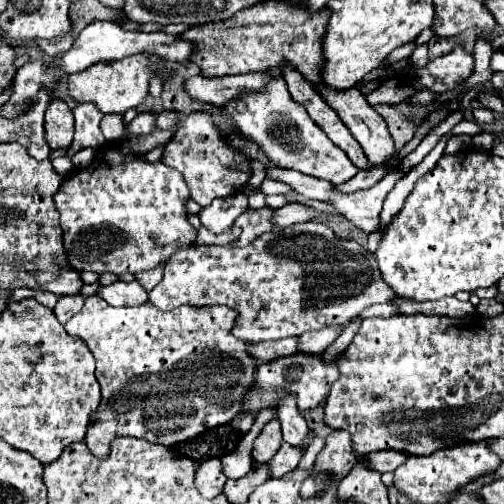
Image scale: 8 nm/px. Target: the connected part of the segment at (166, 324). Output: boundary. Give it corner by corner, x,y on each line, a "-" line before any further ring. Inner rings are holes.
91,295
91,297
85,297
85,305
83,309
71,317
67,323
65,323
65,329
71,333
71,335
77,335
81,337
89,351
93,353
95,361
97,361
97,381
101,385
101,403
97,407
97,411
91,415
91,423
89,423
89,429
87,429
87,435
85,435
85,443
89,447
91,453
103,457
107,455
109,451
109,445
113,439
117,437
135,437
135,439
145,439
149,443
159,443
159,445
165,445
165,447
171,447
179,441
187,441
187,439
193,439
197,435
201,435
203,431
207,429
213,429
217,425
223,425
223,423
229,423
231,419
235,419
241,411
241,405
243,405
243,397
245,393
249,391
253,379
255,379
255,367
257,363
247,359
247,351
243,351
245,345
249,343
243,343
239,339
235,339
231,335
231,327
233,327
233,321
235,321
235,311
231,311
229,307
223,307
223,305
215,305
215,307
177,307
177,309
171,309
171,311
161,311
157,307
153,307
153,303
143,303
143,305
135,305
135,307
111,307
109,303
105,303
101,297
97,295

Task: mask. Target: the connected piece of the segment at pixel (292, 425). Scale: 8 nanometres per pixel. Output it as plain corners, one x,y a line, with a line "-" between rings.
279,395
279,411
277,419
283,429
283,441
293,447
305,447
305,437
309,435
309,427
295,407
295,399
291,395

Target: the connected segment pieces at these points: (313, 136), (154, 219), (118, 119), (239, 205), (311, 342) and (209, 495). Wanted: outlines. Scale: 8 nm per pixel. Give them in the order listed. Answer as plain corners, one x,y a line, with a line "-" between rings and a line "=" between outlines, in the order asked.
283,77
271,79
261,91
249,91
233,97
223,107
223,115
229,119
231,129
245,139
253,139
275,167
295,169
299,173
325,179
333,185
349,181
359,171
345,151
331,143
321,127
309,117
305,107
291,99
=
117,151
117,157
103,157
103,163
93,163
81,171
75,171
73,175
69,175
59,191
55,193
53,201
55,201
55,209
59,211
59,225
61,225
61,231
63,231
63,247
65,247
65,253
67,253
67,259
69,259
69,265
71,269
75,271
93,271
93,273
139,273
139,271
147,271
151,267
157,267
159,263
167,263
169,255
175,253
177,249
183,249
183,247
191,247
193,241
195,241
195,227
189,225
187,221
187,213
185,213
185,201
189,199
189,191
187,191
187,185
183,183
183,177
177,175
175,169
163,165
163,163
147,163
143,161
143,155
139,157
133,157
133,155
121,155
=
105,115
101,119
101,131
105,137
121,137
125,135
125,125
123,125
123,117
121,115
=
235,193
227,199
215,199
209,207
201,207
199,219
205,229
211,233
223,233
235,223
235,219
247,209
247,195
=
325,327
323,331
307,331
307,335
301,335
297,339
297,353
307,355
319,355
323,353
341,333
343,327
=
207,459
197,467
195,473
195,487
199,489
199,493
205,499
213,499
215,495
219,495
223,491
227,477
223,475
221,467
219,467
219,459

